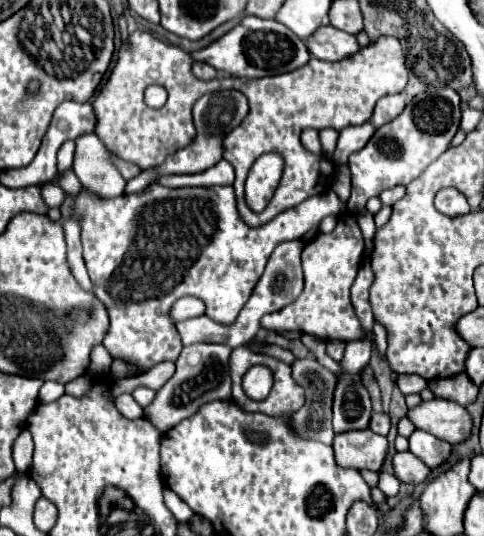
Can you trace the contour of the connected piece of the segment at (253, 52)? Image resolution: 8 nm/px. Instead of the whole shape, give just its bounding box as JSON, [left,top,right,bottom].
[190,16,310,78]

